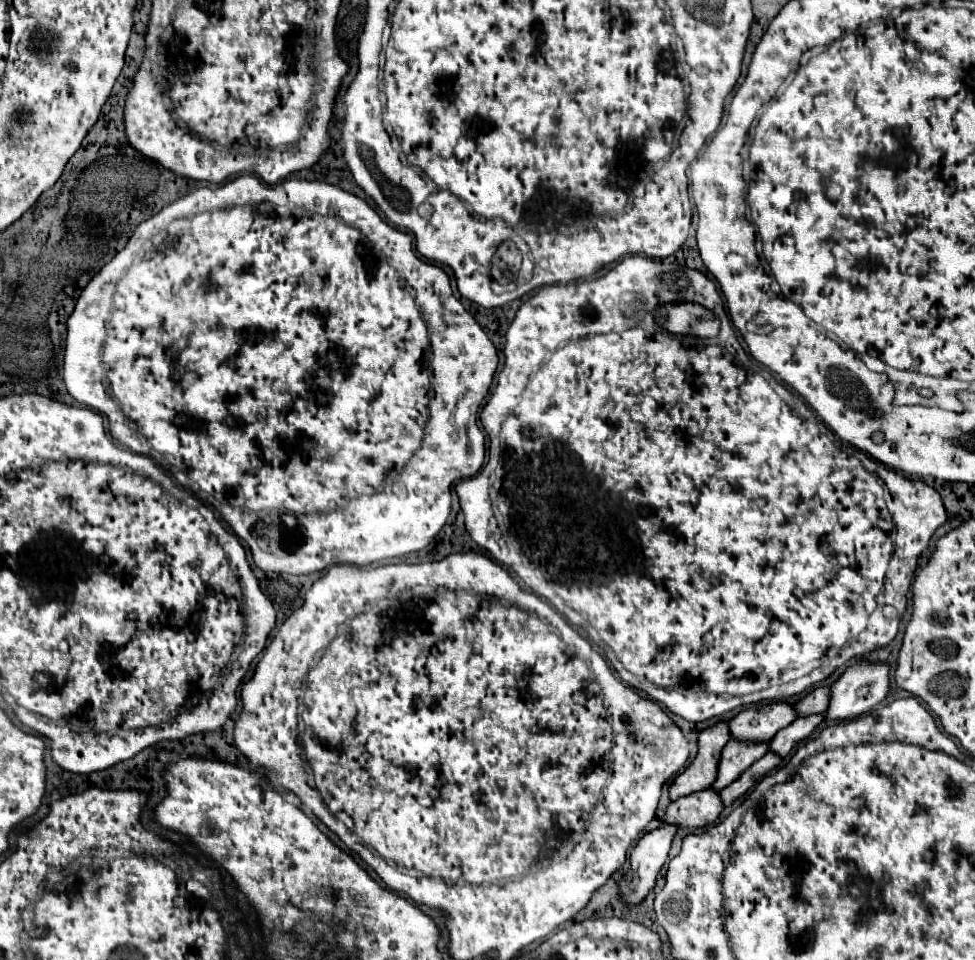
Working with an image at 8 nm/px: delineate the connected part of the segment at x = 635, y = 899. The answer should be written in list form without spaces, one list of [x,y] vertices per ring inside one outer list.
[[[663,825],[655,831],[645,833],[639,839],[639,843],[633,847],[631,857],[629,857],[629,863],[631,863],[629,875],[635,875],[639,883],[637,883],[635,893],[627,893],[625,883],[619,885],[621,901],[625,905],[639,905],[649,895],[649,891],[655,887],[655,879],[667,859],[675,831],[677,831],[675,825]]]

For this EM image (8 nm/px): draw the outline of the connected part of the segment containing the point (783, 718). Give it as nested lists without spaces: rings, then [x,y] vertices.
[[[761,703],[757,707],[747,707],[729,721],[729,733],[737,741],[765,743],[773,735],[795,721],[795,711],[787,703]]]

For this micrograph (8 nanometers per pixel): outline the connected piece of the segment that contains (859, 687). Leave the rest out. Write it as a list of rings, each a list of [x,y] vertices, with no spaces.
[[[859,661],[853,667],[849,667],[831,685],[831,697],[829,697],[829,705],[825,711],[825,719],[847,719],[847,717],[857,717],[861,713],[867,713],[879,701],[885,699],[887,691],[889,691],[889,665]]]

